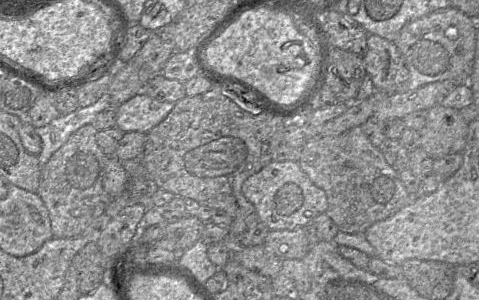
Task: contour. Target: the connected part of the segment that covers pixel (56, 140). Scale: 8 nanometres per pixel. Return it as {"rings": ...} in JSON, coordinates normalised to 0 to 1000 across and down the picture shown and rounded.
{"rings":[[[225,303],[198,343],[165,357],[142,380],[125,380],[98,417],[75,427],[75,443],[88,470],[88,497],[77,520],[84,550],[94,550],[154,440],[180,413],[190,413],[200,383],[223,360],[234,360]]]}

